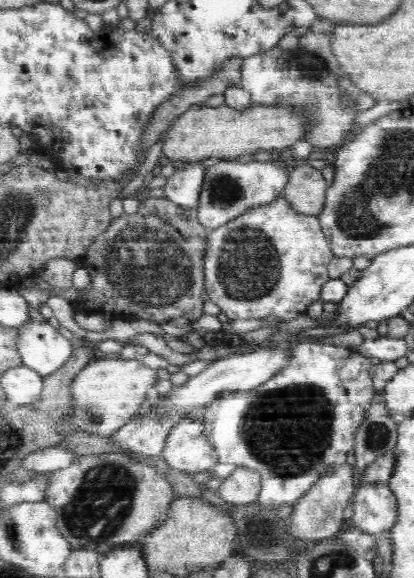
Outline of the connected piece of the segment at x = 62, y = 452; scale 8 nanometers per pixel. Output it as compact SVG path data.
M48 446L31 453L24 459L23 468L26 471L36 471L40 474L50 474L58 469L68 467L74 458L78 457L73 451L63 449L63 447Z

